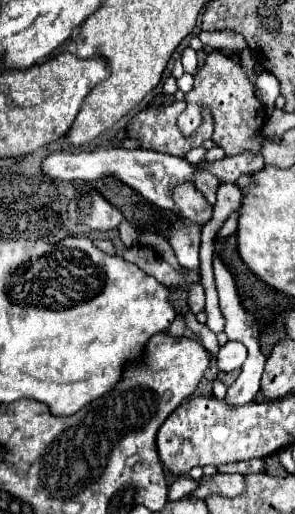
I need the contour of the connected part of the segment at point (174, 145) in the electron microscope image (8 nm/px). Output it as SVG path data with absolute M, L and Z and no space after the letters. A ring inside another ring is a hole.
M174 101L172 105L160 105L160 107L154 107L154 105L148 105L144 107L136 117L130 119L128 127L126 127L126 137L128 139L134 139L140 143L140 147L146 147L146 149L152 149L152 151L158 151L158 153L168 153L168 155L176 155L176 157L184 157L188 151L192 151L194 147L200 147L206 139L210 139L213 134L214 126L209 109L203 109L203 124L201 131L196 131L194 135L190 137L184 137L176 125L176 119L178 115L186 109L186 101Z

